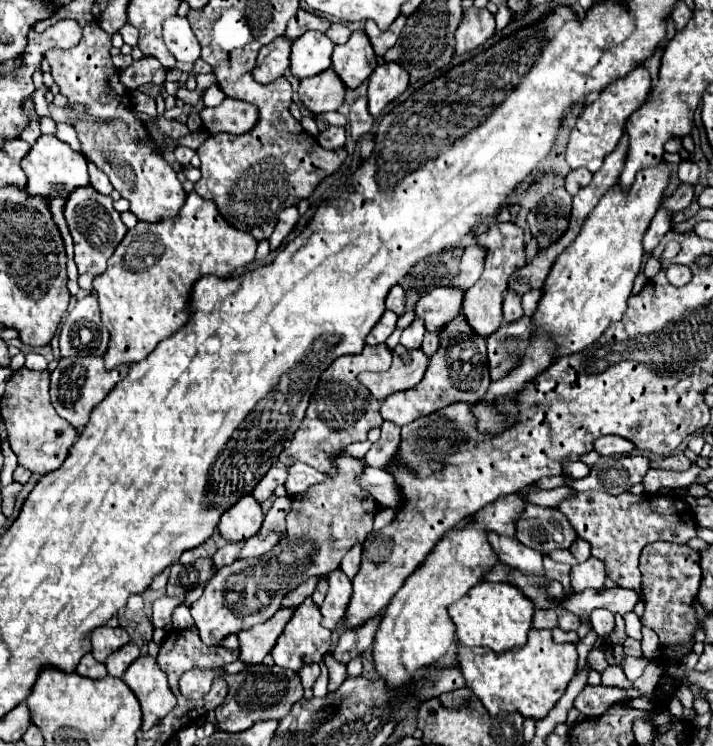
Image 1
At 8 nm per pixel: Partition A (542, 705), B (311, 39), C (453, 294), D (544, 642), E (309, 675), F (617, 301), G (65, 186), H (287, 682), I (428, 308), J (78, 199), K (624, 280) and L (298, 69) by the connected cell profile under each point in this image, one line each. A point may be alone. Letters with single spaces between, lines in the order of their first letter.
A D
B L
C I
E
F K
G
H
J

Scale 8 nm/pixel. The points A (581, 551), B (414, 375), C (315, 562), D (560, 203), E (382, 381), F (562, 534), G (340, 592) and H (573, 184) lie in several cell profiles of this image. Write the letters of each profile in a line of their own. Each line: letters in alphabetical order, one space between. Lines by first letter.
A
B E
C
D
F
G
H

